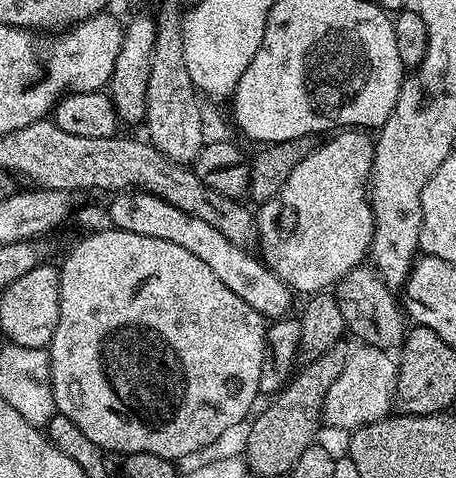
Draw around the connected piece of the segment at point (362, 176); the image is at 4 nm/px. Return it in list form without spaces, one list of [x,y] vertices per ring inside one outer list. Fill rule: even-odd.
[[[339,130],[324,140],[327,141],[324,144],[322,141],[304,160],[297,162],[285,186],[281,186],[273,198],[258,205],[255,212],[255,225],[259,231],[257,248],[261,259],[295,294],[318,294],[337,284],[349,270],[360,267],[368,259],[375,229],[375,215],[369,199],[374,139],[363,130]]]

